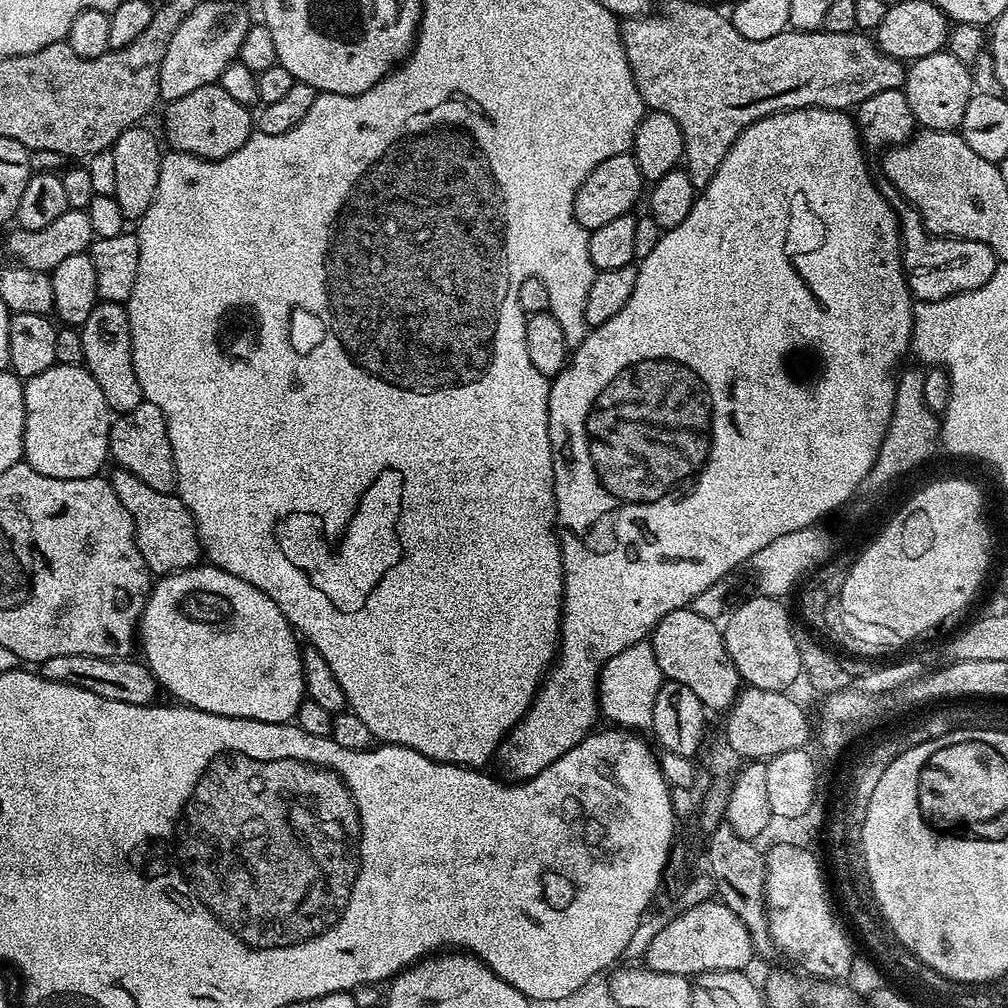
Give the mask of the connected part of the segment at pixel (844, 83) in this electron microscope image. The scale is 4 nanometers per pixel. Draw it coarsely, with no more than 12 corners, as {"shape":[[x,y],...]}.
{"shape":[[708,4],[625,19],[698,190],[746,126],[903,89],[871,35],[754,42]]}

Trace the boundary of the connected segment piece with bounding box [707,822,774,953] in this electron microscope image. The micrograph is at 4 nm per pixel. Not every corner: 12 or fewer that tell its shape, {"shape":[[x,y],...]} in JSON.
{"shape":[[727,822],[707,837],[715,895],[773,951],[763,851]]}

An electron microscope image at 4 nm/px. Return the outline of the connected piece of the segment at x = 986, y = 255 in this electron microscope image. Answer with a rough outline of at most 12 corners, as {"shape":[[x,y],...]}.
{"shape":[[893,184],[884,201],[900,223],[904,279],[916,300],[990,282],[990,246],[930,235]]}

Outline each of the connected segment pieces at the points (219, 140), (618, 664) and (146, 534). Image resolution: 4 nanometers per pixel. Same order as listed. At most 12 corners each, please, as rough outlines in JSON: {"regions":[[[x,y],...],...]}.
{"regions":[[[219,83],[171,101],[173,152],[221,160],[254,135],[249,105]],[[651,643],[603,664],[598,708],[625,730],[651,729],[664,682]],[[125,468],[112,489],[134,522],[149,572],[195,568],[200,535],[171,492]]]}

